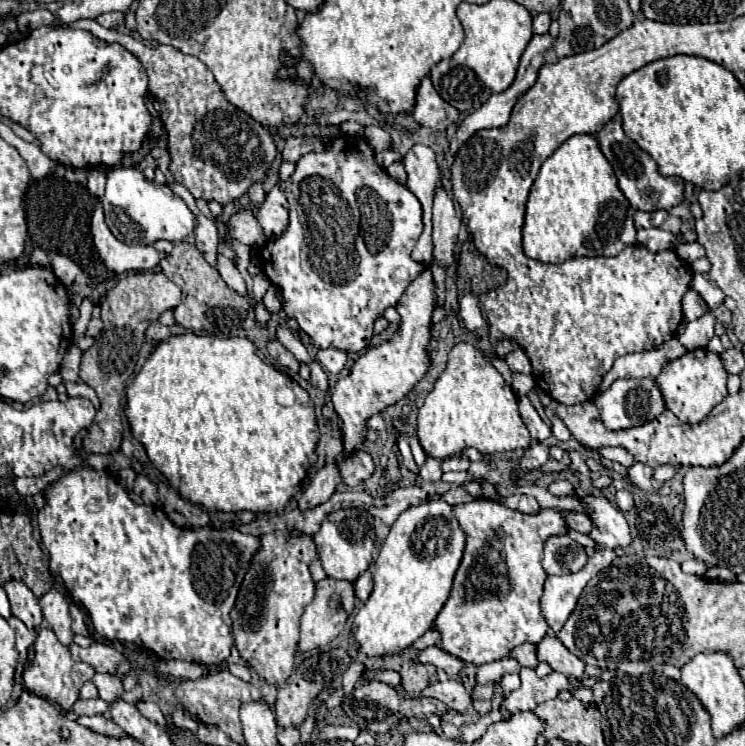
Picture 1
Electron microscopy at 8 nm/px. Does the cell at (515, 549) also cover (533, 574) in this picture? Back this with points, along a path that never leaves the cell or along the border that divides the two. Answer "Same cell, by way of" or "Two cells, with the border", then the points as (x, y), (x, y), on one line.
Same cell, by way of (531, 558)

